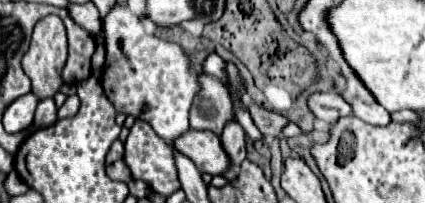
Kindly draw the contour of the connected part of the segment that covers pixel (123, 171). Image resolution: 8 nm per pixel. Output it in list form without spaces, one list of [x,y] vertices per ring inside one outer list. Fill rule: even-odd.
[[[118,160],[118,162],[110,164],[110,166],[106,168],[106,172],[108,172],[108,176],[110,176],[112,180],[120,180],[120,182],[130,182],[130,180],[132,180],[130,170],[128,170],[128,166],[124,164],[124,160]]]

